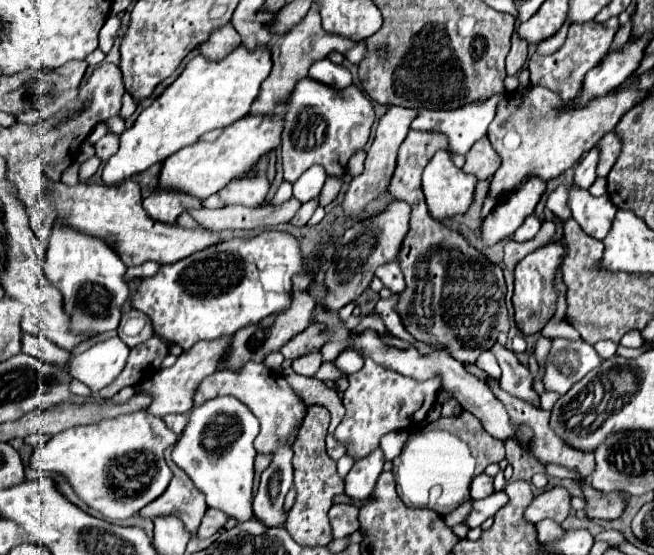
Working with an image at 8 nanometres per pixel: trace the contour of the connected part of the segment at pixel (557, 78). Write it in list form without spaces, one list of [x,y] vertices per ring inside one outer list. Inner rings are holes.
[[[618,17],[608,19],[602,25],[590,21],[590,23],[584,23],[582,27],[578,27],[578,25],[570,27],[566,43],[556,53],[552,53],[550,57],[530,57],[530,61],[528,61],[530,83],[556,91],[564,101],[576,99],[582,91],[582,83],[584,83],[586,73],[592,67],[596,67],[606,57],[606,53],[610,51],[610,45],[612,45],[612,39],[614,39],[618,27],[620,27]]]

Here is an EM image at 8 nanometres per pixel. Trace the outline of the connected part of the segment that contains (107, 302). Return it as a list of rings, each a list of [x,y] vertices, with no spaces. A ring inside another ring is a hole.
[[[56,223],[46,249],[44,261],[46,277],[64,293],[64,307],[70,313],[74,331],[112,331],[120,323],[120,307],[130,297],[128,283],[124,281],[126,265],[116,251],[102,239],[76,231],[66,223]]]

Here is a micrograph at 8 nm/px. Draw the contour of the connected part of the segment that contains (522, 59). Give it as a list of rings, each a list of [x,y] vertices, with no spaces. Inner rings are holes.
[[[514,31],[514,35],[512,35],[512,49],[510,49],[506,57],[505,68],[507,75],[518,75],[518,71],[526,63],[526,57],[528,57],[528,43],[524,39],[520,39],[518,33]]]

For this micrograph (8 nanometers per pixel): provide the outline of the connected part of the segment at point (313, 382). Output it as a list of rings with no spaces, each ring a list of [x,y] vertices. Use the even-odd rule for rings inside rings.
[[[284,369],[284,379],[290,383],[290,387],[296,391],[296,395],[300,395],[304,399],[306,405],[324,405],[329,410],[331,420],[328,434],[333,434],[344,415],[342,399],[338,393],[334,389],[326,387],[322,381],[318,381],[314,377],[302,377],[302,375],[294,373],[292,369]]]

